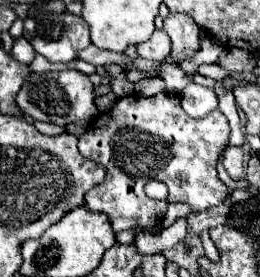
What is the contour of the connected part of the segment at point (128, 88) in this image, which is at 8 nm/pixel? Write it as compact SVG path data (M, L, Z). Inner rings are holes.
M113 66L111 78L113 78L111 88L113 88L113 92L115 92L115 96L117 96L117 98L123 98L123 96L129 96L129 94L133 94L133 92L135 92L135 84L127 80L127 76L125 76L125 70L123 70L123 68Z

